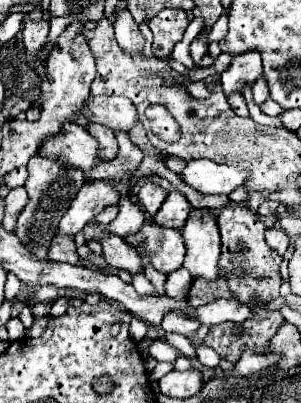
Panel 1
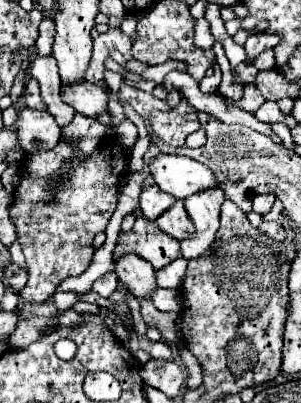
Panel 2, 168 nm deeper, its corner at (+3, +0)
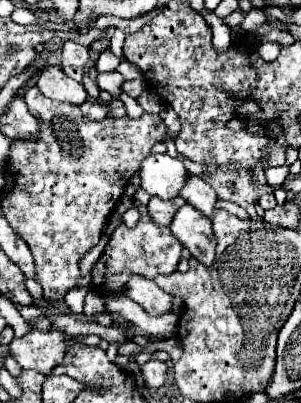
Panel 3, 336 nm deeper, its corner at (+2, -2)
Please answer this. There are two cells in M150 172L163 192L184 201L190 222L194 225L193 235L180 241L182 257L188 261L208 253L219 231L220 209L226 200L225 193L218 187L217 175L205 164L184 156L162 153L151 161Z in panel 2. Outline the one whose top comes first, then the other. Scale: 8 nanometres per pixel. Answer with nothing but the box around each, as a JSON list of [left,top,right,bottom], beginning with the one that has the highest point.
[[150,154,218,201],[180,187,226,261]]

